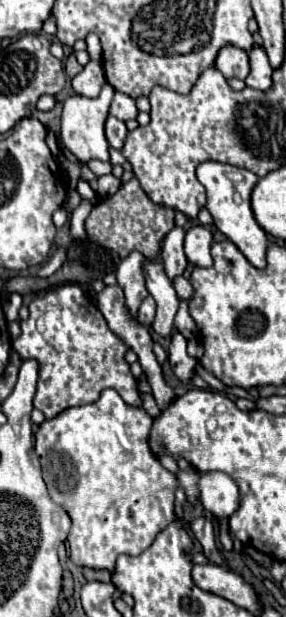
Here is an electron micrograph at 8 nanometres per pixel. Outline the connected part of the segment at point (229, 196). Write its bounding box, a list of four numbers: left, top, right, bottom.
[196,160,268,268]

